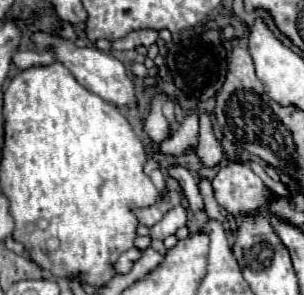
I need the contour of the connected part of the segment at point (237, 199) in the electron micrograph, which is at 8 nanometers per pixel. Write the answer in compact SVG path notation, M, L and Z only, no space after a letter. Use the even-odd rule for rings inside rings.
M239 161L221 167L213 179L213 191L215 197L219 197L219 205L223 205L235 217L253 209L263 209L265 213L269 213L265 189L267 187L263 185L263 181Z

